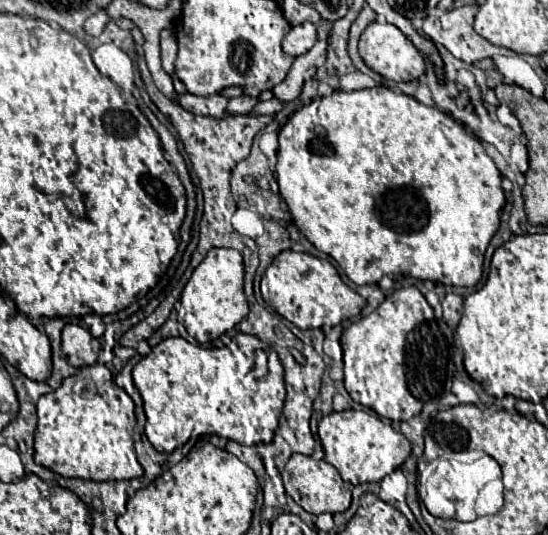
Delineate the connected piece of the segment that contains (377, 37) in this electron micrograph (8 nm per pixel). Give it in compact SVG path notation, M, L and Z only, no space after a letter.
M378 21L370 23L360 37L358 51L360 51L360 57L366 61L366 65L372 71L380 73L384 79L418 81L422 75L426 75L426 61L422 53L418 53L418 49L414 49L414 45L406 41L406 35L400 29L394 29L394 25L390 23L378 23Z

